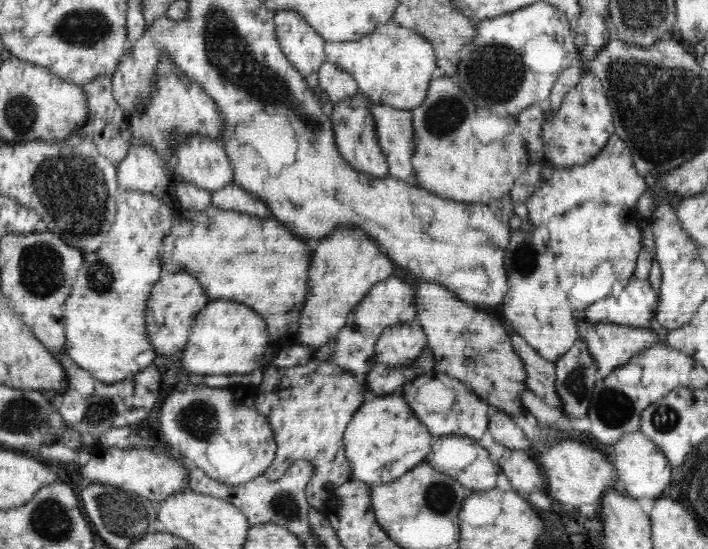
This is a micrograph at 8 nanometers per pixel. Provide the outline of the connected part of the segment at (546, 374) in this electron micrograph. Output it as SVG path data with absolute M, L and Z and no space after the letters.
M508 332L510 343L524 363L524 368L527 372L525 378L525 386L530 389L536 396L542 398L546 404L563 410L560 397L556 392L555 380L555 362L550 362L548 359L542 358L537 354L532 346L529 346L522 336Z

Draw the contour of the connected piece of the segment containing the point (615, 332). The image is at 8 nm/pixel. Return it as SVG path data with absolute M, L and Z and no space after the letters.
M577 313L577 336L588 347L588 353L596 362L598 379L607 377L616 367L628 362L634 355L648 350L655 345L659 335L652 328L634 328L633 326L611 325L608 323L590 323L581 313Z

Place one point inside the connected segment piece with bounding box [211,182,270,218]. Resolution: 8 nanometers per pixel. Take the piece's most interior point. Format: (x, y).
(232, 197)

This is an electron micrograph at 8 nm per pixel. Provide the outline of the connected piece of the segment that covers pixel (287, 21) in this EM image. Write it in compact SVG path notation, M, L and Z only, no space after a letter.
M295 10L274 12L282 54L304 77L318 72L325 58L325 40Z

